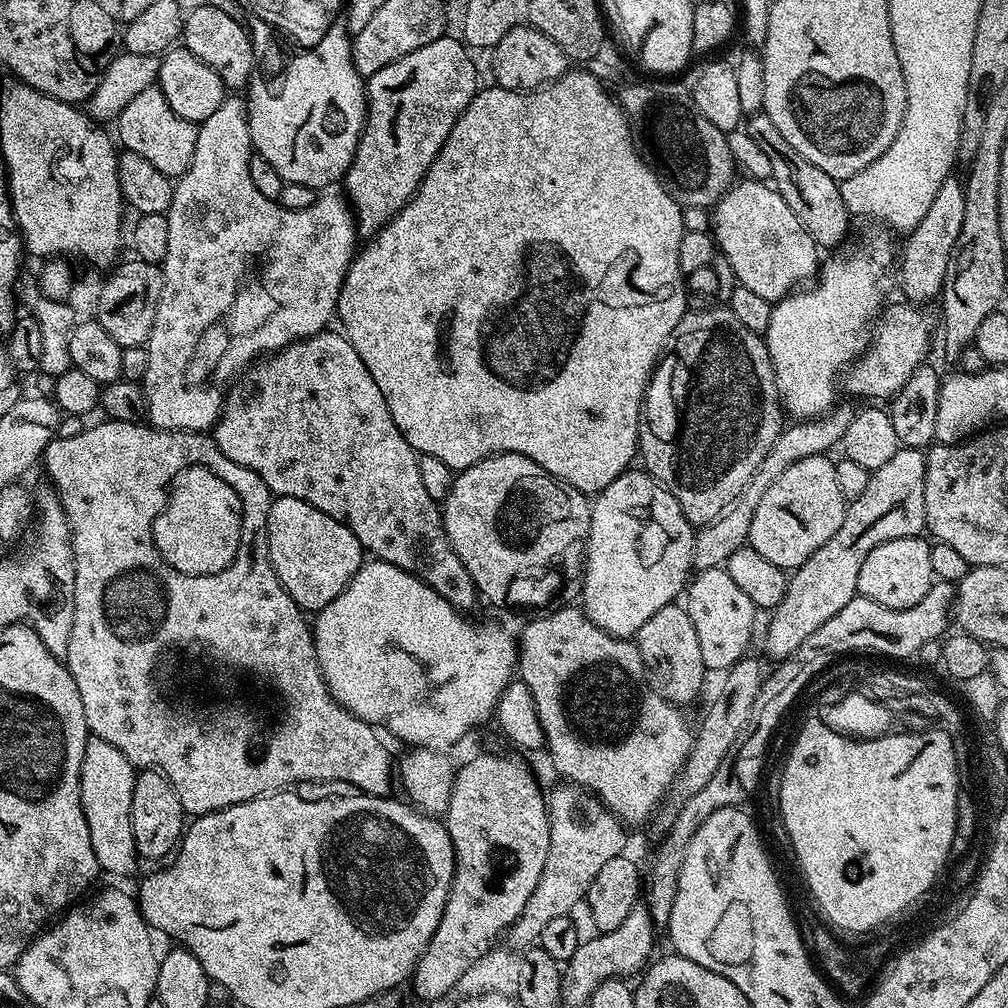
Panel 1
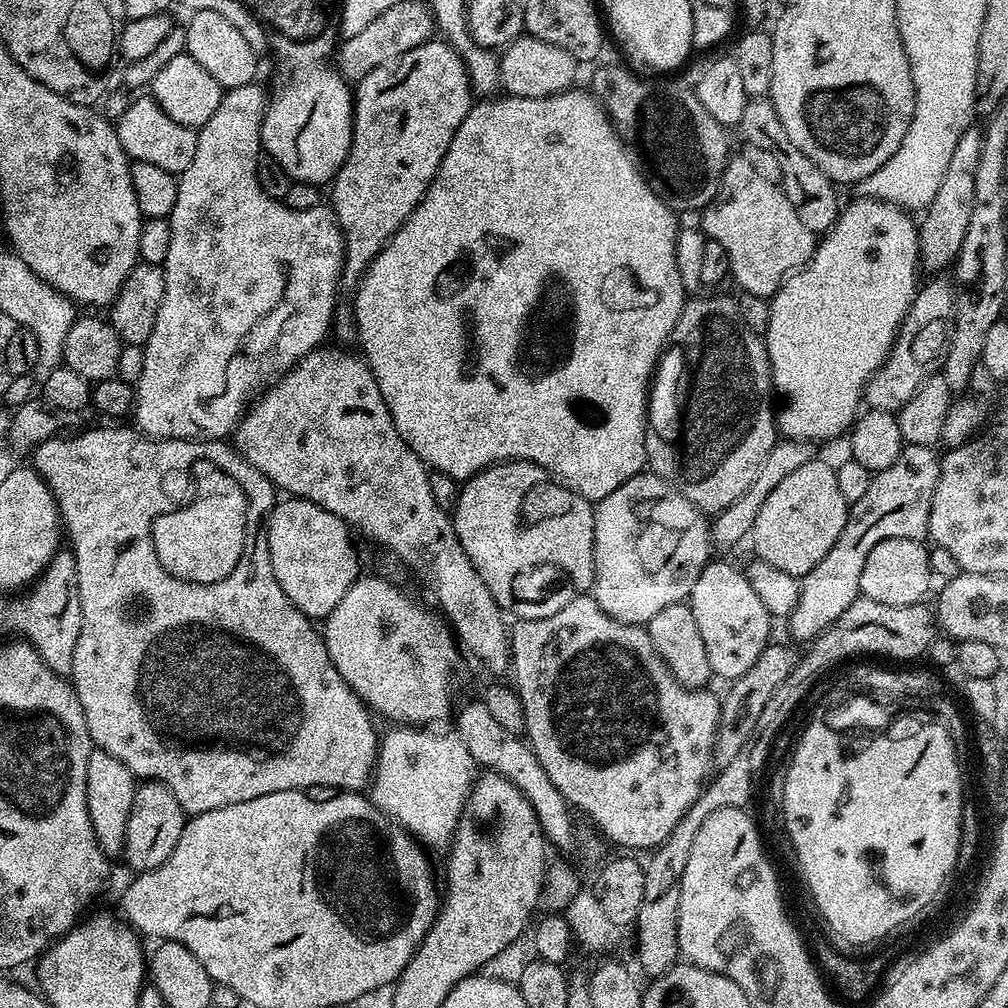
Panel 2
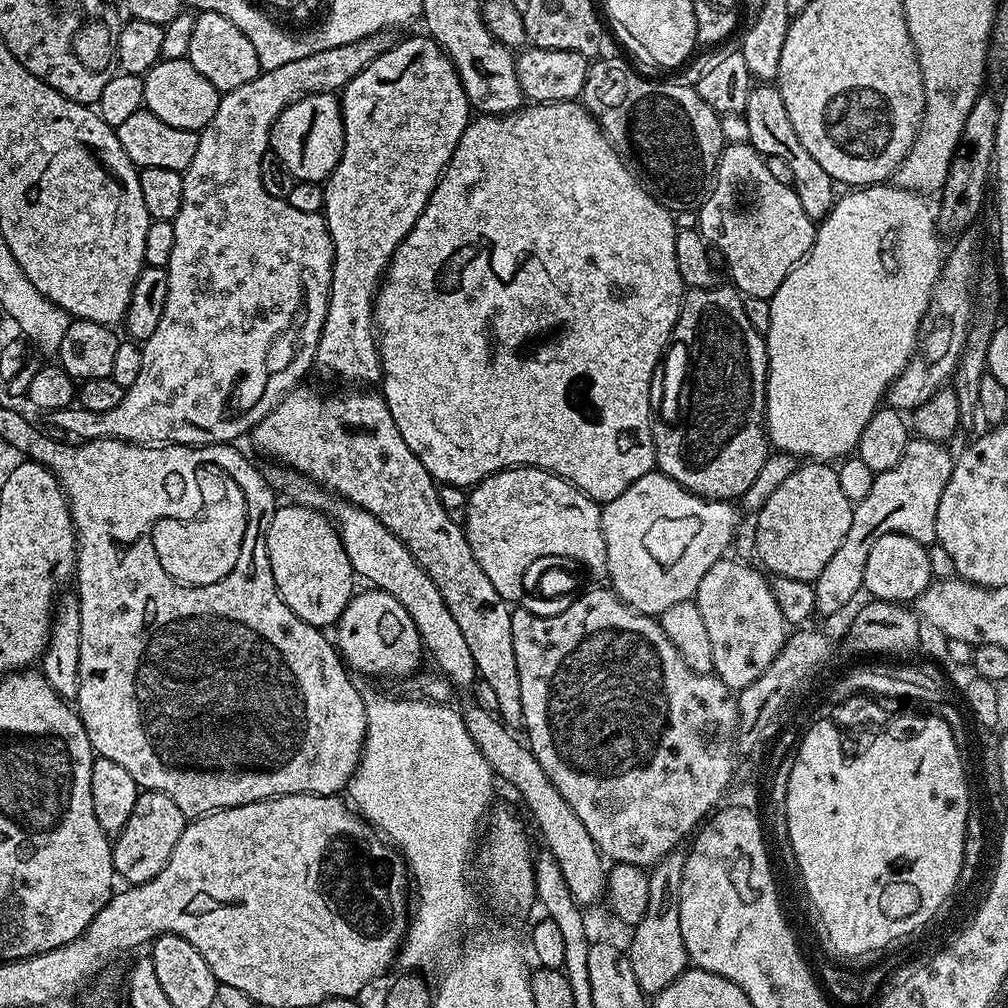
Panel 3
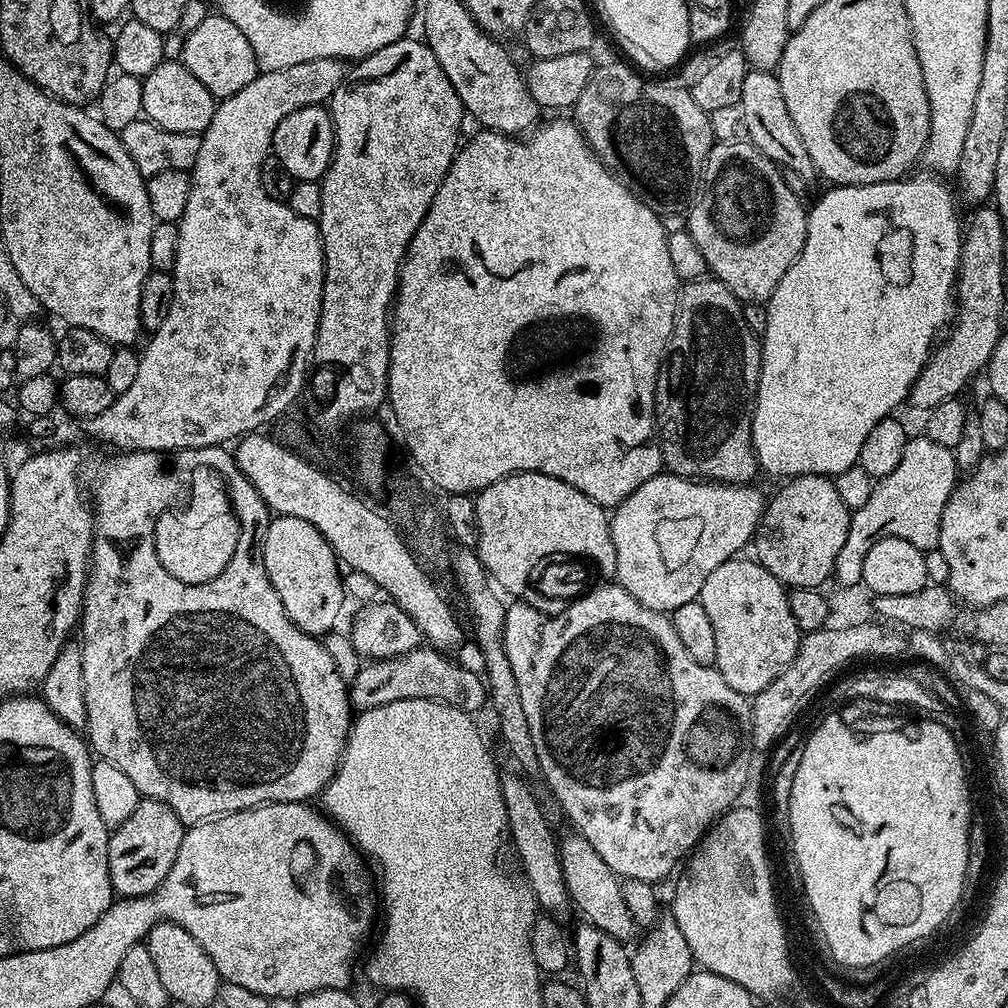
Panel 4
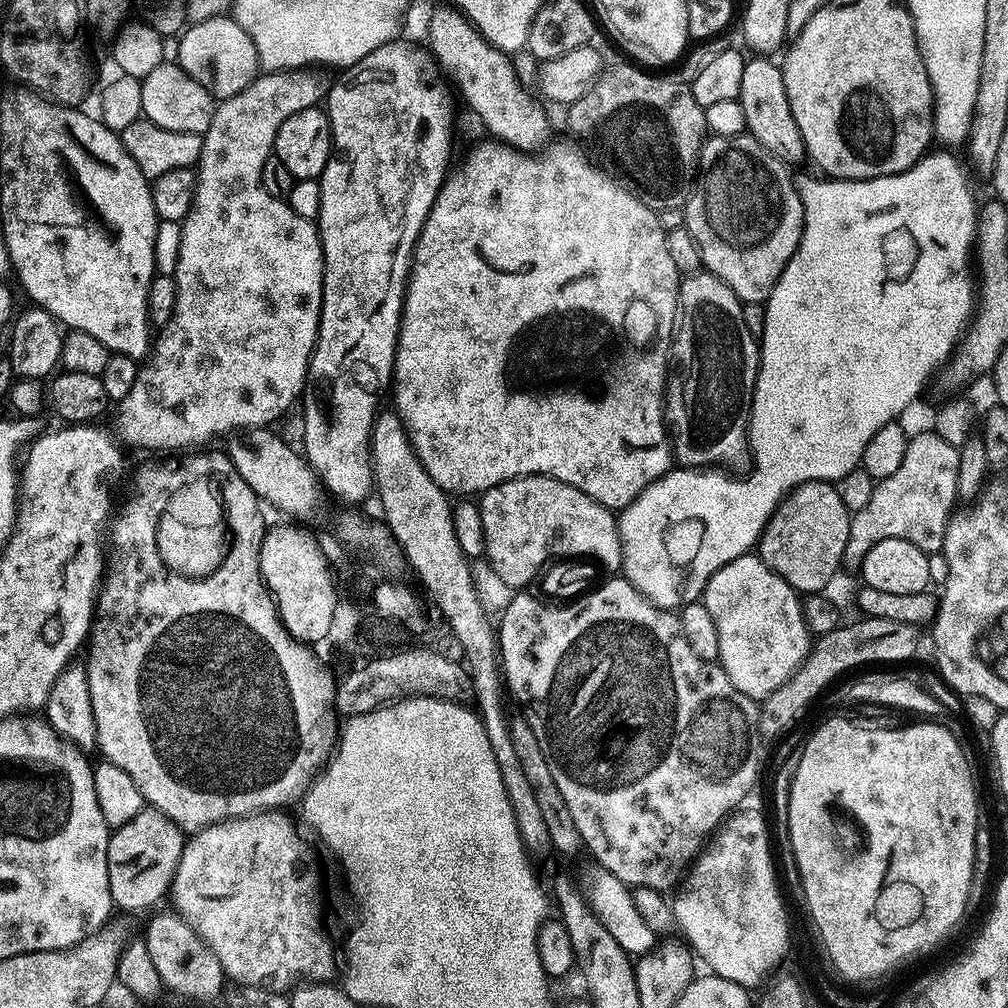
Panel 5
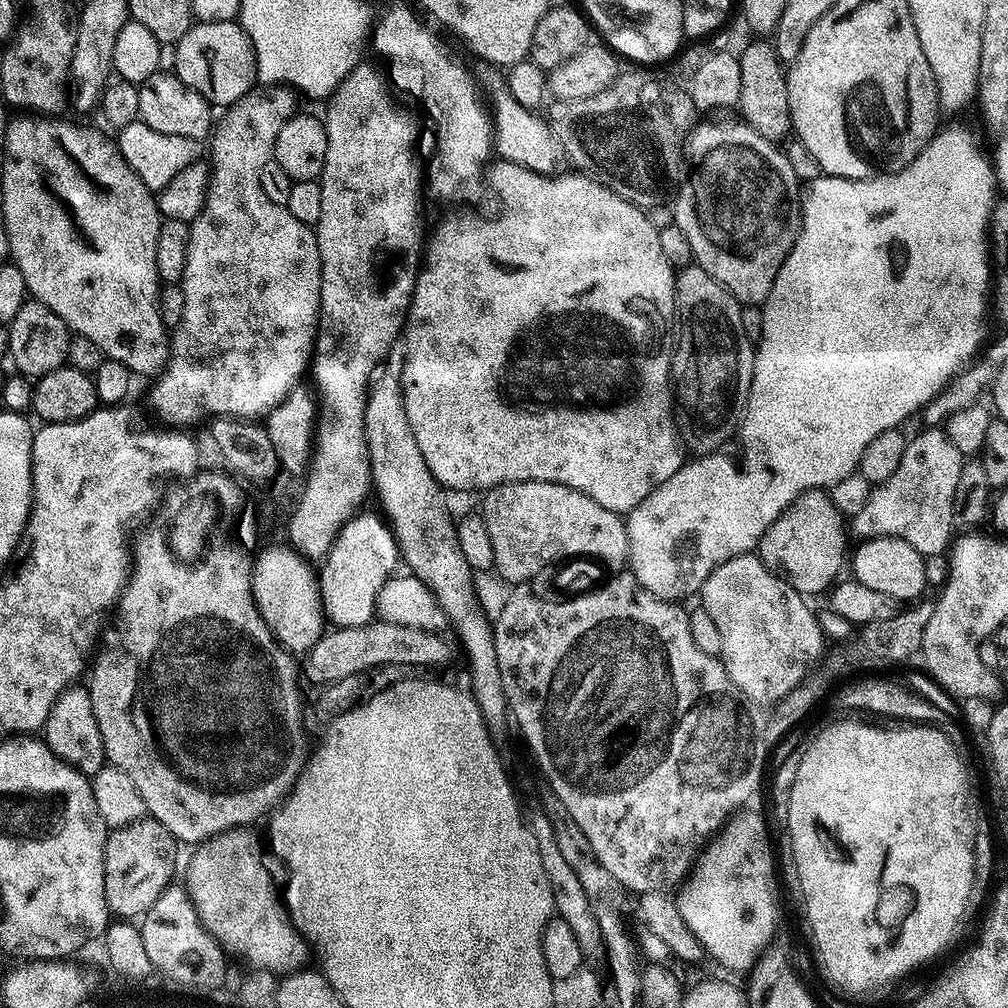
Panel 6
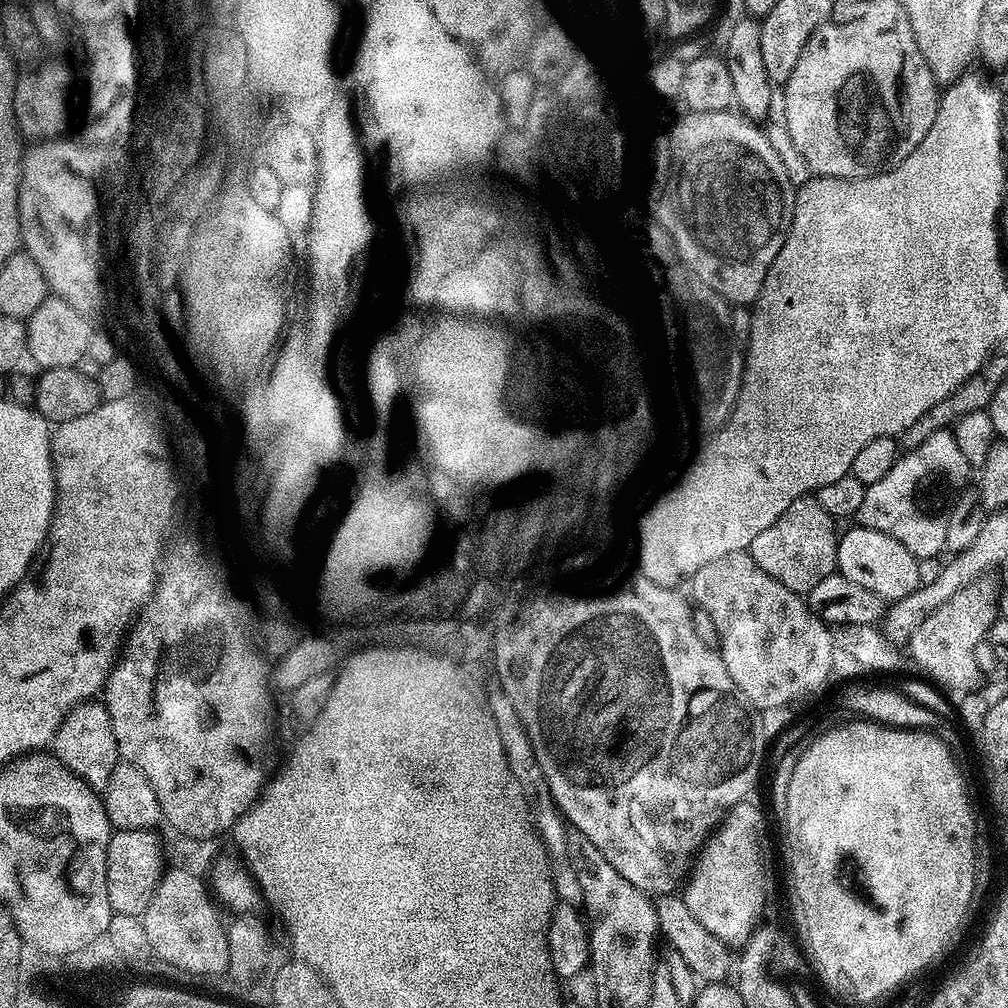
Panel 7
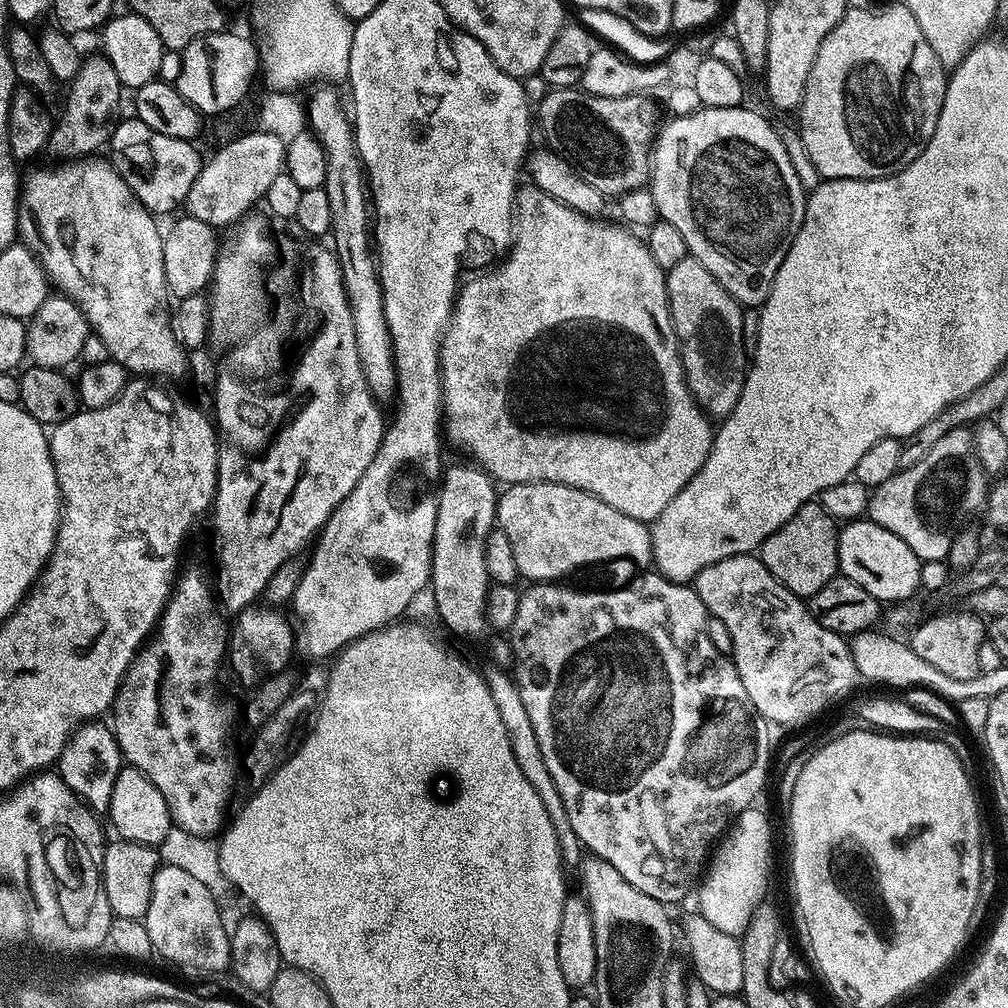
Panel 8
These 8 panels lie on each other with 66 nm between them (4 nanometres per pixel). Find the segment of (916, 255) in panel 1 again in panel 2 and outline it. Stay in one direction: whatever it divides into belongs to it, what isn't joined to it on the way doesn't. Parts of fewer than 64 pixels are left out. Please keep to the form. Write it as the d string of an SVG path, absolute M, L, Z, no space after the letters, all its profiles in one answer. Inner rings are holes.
M970 126L958 138L958 146L954 146L954 155L950 158L950 163L946 165L946 174L942 178L942 183L938 186L938 194L929 202L927 208L923 209L921 219L918 224L920 234L920 268L928 271L928 274L936 274L953 263L959 254L962 240L969 227L970 214L973 213L974 205L974 174L978 167L979 155L982 152L983 131L979 127Z

